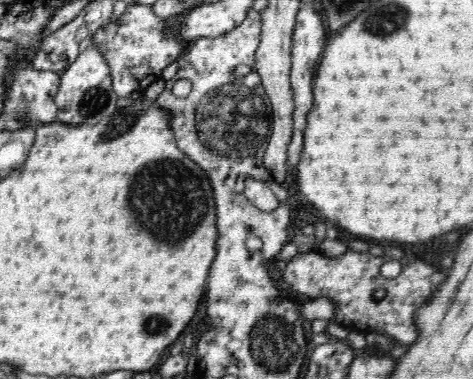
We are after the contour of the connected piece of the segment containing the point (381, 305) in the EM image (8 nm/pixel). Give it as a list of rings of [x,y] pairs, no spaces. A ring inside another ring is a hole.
[[[347,250],[336,258],[324,256],[321,252],[308,251],[297,255],[286,264],[283,281],[295,294],[307,296],[310,300],[320,297],[329,299],[334,304],[334,316],[348,331],[382,333],[403,344],[411,344],[417,340],[417,328],[413,324],[415,310],[431,298],[431,294],[445,280],[443,272],[431,270],[425,262],[415,262],[411,258],[401,258],[401,276],[384,278],[380,272],[381,258],[375,258],[367,252]],[[384,288],[387,296],[377,300],[372,296],[374,291]]]

